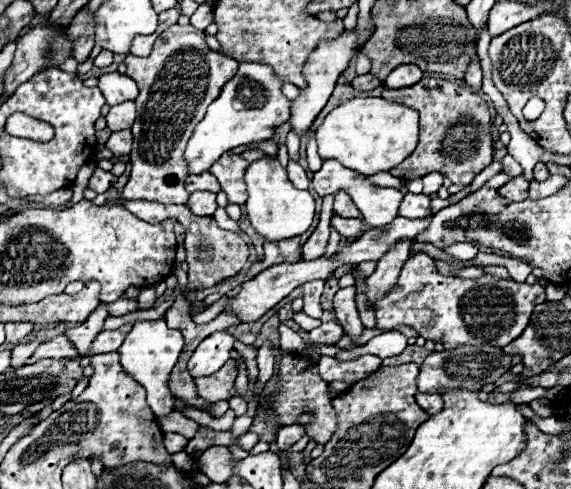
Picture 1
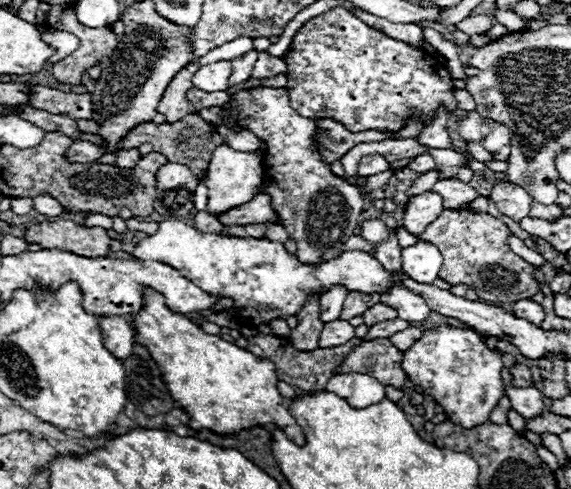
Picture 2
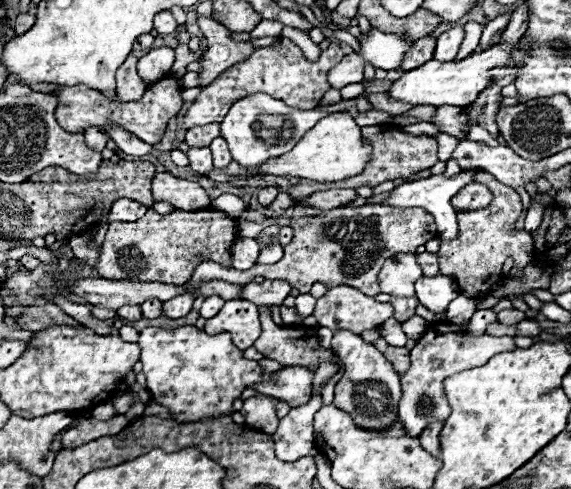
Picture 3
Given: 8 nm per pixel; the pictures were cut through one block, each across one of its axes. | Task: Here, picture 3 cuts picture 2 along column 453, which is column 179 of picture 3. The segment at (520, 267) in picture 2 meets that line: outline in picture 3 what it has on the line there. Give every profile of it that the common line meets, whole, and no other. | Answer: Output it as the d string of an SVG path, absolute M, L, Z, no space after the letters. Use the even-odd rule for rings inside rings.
M174 210L166 216L146 212L138 222L110 224L100 248L96 272L108 280L160 280L166 284L184 284L202 258L230 266L230 246L236 238L236 220L216 210Z

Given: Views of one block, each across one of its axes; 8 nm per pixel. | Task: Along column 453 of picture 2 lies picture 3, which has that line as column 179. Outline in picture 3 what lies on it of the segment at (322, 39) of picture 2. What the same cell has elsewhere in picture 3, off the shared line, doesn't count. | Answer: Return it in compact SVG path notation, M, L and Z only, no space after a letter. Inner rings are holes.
M164 76L156 82L152 82L144 96L132 102L120 102L118 96L114 96L112 100L108 96L104 96L102 92L96 92L92 88L86 88L84 84L80 86L56 86L54 96L58 98L58 108L56 108L56 120L60 122L60 126L68 132L84 132L86 128L96 126L98 130L106 132L108 126L122 126L126 128L130 134L138 136L140 140L148 142L148 144L156 144L162 140L166 124L170 118L174 118L180 108L182 108L182 86L178 78L172 76Z

